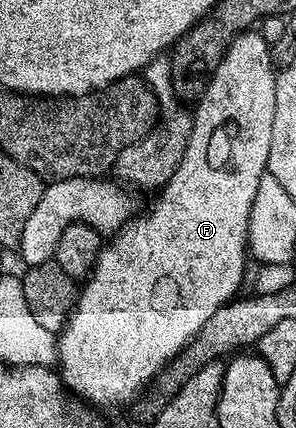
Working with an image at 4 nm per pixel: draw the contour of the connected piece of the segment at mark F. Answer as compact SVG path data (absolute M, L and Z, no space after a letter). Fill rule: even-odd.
M244 30L227 48L226 54L221 58L209 86L203 91L203 95L197 101L197 107L193 112L193 130L189 138L189 146L185 146L185 154L169 182L164 184L158 193L159 200L155 200L148 210L147 216L136 215L127 221L118 232L110 237L111 240L99 249L99 256L95 259L95 266L91 269L91 275L82 281L77 292L75 311L67 320L67 327L57 336L57 364L61 369L61 379L72 393L76 392L83 400L96 404L99 408L115 408L118 404L130 405L146 389L147 385L167 367L167 364L181 351L217 314L217 310L223 307L236 295L235 292L243 284L243 271L247 268L249 260L249 237L247 227L251 221L251 207L253 198L257 198L257 186L261 178L267 172L267 159L269 158L269 146L273 138L273 114L277 106L277 94L275 93L276 65L273 63L273 52L262 31Z

